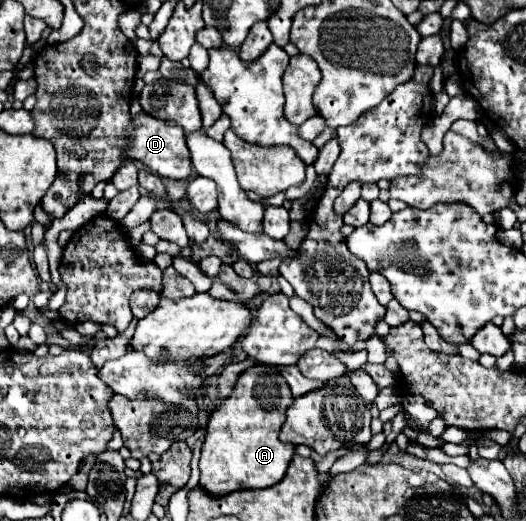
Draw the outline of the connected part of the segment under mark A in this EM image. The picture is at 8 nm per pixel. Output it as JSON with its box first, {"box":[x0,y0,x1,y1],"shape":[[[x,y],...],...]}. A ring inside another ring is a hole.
{"box":[201,364,295,496],"shape":[[[255,364],[255,368],[249,368],[239,376],[231,396],[221,400],[221,406],[213,412],[209,426],[207,426],[207,436],[201,448],[201,486],[213,494],[213,496],[223,496],[235,490],[245,490],[245,488],[269,488],[277,484],[285,472],[287,466],[295,454],[295,448],[291,444],[283,444],[279,440],[279,428],[285,422],[285,412],[293,404],[291,390],[287,388],[287,382],[281,376],[281,368],[271,368],[269,364]]]}

